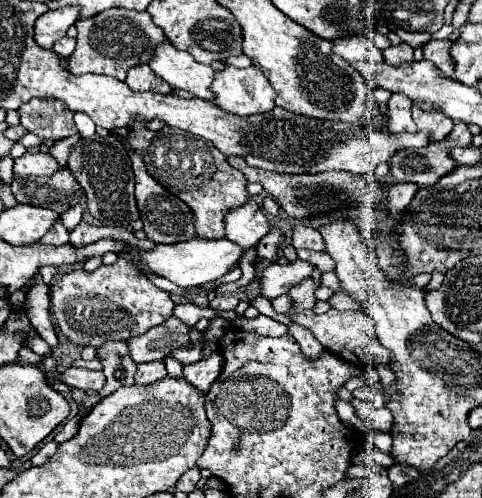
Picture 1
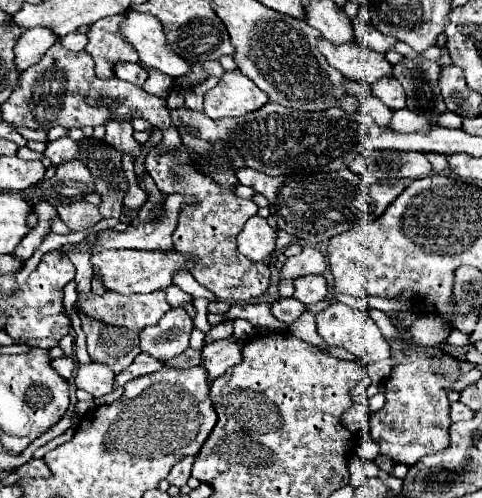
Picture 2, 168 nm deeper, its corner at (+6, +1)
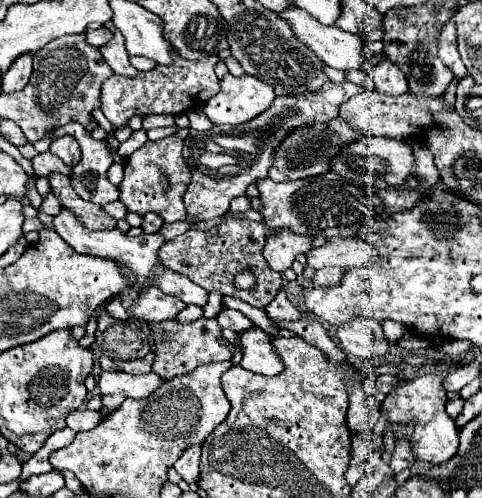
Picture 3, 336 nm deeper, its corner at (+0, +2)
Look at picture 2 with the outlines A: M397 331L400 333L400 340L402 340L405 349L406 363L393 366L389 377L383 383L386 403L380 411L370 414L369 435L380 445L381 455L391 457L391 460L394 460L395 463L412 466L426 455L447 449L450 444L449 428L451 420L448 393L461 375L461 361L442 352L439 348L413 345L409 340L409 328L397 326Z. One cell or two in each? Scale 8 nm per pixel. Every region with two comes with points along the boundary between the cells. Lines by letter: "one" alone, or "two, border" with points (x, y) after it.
A: one

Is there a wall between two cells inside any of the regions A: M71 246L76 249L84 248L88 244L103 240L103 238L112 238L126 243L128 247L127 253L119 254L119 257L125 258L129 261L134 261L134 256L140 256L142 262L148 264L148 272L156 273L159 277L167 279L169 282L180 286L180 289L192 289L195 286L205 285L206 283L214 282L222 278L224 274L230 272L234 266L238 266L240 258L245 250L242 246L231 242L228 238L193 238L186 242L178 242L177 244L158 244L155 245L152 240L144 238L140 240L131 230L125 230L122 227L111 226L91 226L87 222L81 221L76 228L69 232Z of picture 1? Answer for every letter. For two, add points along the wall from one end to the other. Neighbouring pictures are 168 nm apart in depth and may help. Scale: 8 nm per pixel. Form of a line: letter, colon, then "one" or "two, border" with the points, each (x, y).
A: two, border (155, 246), (148, 250), (128, 249)

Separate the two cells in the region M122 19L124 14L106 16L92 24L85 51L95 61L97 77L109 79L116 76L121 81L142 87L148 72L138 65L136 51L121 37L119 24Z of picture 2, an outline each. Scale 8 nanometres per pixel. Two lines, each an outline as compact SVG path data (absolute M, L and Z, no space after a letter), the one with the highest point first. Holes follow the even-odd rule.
M124 14L102 17L92 24L87 33L89 41L85 51L95 61L97 77L109 79L115 77L114 63L129 62L138 64L136 51L122 39L119 24Z
M114 63L113 72L117 79L126 81L127 83L133 83L137 85L137 87L142 87L142 84L148 79L148 72L146 69L137 63Z

